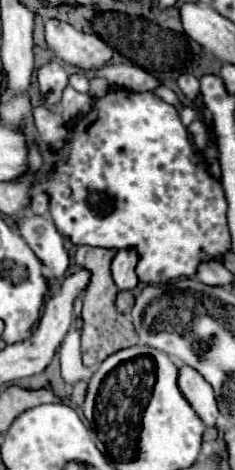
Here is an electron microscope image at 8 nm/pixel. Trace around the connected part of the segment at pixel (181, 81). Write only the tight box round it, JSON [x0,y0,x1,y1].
[176,74,200,100]

